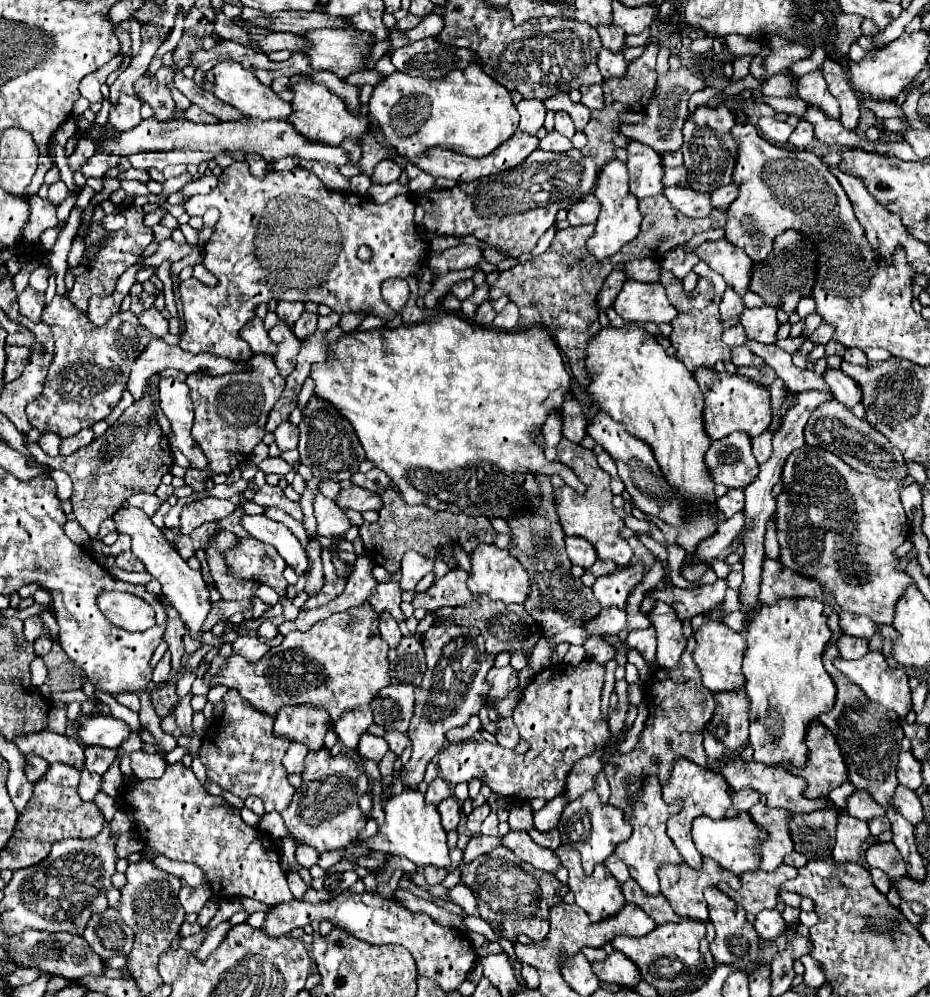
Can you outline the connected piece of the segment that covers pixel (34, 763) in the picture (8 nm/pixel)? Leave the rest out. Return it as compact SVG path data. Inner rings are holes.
M28 755L26 757L26 777L34 783L38 781L38 777L42 777L42 773L46 773L50 765L46 761L42 761L42 757L36 757L36 755Z

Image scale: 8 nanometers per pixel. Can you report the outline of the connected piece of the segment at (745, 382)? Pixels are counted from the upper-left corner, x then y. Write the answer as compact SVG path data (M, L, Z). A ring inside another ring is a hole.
M696 369L698 385L704 393L704 429L710 439L728 437L734 431L744 431L752 437L764 433L772 421L770 411L770 393L754 385L748 377L718 373L714 369Z

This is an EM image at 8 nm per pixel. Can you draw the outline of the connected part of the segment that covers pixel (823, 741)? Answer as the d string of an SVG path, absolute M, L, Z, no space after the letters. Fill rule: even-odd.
M814 721L806 733L806 745L810 749L808 765L802 769L794 769L794 775L802 775L808 781L808 789L804 791L808 799L828 797L832 789L836 789L848 781L848 769L846 769L846 763L844 763L842 753L838 749L838 743L836 743L834 735L820 721Z

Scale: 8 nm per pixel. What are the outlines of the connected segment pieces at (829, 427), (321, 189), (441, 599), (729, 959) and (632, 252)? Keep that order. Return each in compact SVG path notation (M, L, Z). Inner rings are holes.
M830 399L818 405L818 409L814 409L804 429L804 439L806 445L826 449L838 455L842 461L846 461L852 469L872 473L878 479L894 479L904 485L904 481L910 477L902 453L898 453L898 449L894 449L894 445L890 445L890 441L886 441L886 437L882 437L878 429L872 429L872 425L866 419L858 419L846 405L842 405L836 399Z
M232 163L230 167L226 167L222 171L222 175L218 177L218 185L208 193L208 195L194 195L186 201L184 209L188 215L204 215L210 207L216 207L220 211L220 219L218 223L214 225L214 231L212 231L212 237L210 241L206 243L204 247L204 265L208 267L208 271L218 279L218 285L214 287L208 287L204 285L202 281L190 277L188 281L182 281L180 283L180 291L182 291L182 301L184 301L184 319L186 319L186 333L184 337L180 339L180 347L184 351L190 351L190 353L212 353L212 355L218 355L218 357L224 357L224 359L230 359L230 361L250 361L254 353L250 353L250 347L246 345L246 341L242 341L240 337L240 329L242 325L246 325L252 317L254 317L254 309L260 305L260 303L268 303L272 299L276 301L302 301L302 303L308 303L308 301L314 301L314 303L324 303L328 305L334 313L362 313L362 315L376 315L376 317L382 317L384 321L392 321L396 317L396 311L392 311L384 301L382 301L382 295L380 295L380 283L386 281L388 277L402 277L408 281L410 285L410 299L408 299L408 307L402 311L402 323L406 325L414 325L414 323L422 323L428 319L426 315L426 309L420 309L416 305L416 299L418 299L418 277L414 273L418 273L426 261L426 255L428 255L428 245L416 235L416 225L414 225L414 201L408 197L408 195L398 195L394 199L390 199L388 203L384 205L376 205L374 201L370 201L368 197L360 197L360 195L354 195L354 193L336 193L336 191L330 191L328 187L324 187L324 183L312 173L312 171L306 171L304 167L294 167L292 171L272 171L266 179L256 179L250 175L248 171L248 163ZM360 245L370 245L374 257L370 261L360 261L358 259L358 247Z
M458 567L458 569L452 569L452 571L448 571L442 579L436 579L428 591L418 593L418 595L414 597L414 601L412 601L412 605L414 605L414 607L422 607L422 609L426 609L426 611L434 611L434 609L444 607L444 605L446 605L446 607L466 605L466 603L470 603L470 601L476 599L476 597L470 593L466 581L468 581L468 573L466 573L464 569L460 569L460 567Z
M706 889L704 897L708 901L708 911L710 911L710 921L716 929L716 939L710 943L710 951L714 955L716 963L724 965L734 965L742 969L752 969L758 965L758 953L760 953L760 937L752 923L746 921L744 909L736 905L728 895L724 895L718 889Z
M656 195L656 197L646 197L640 201L640 213L642 213L642 225L640 225L640 233L634 241L630 241L626 247L622 247L622 251L618 253L620 261L632 261L632 259L656 259L662 261L664 253L672 251L676 245L682 245L686 241L690 241L692 235L702 233L702 231L710 231L710 229L722 229L726 225L726 215L722 211L714 211L710 217L704 219L692 219L686 217L682 213L678 213L665 195Z

